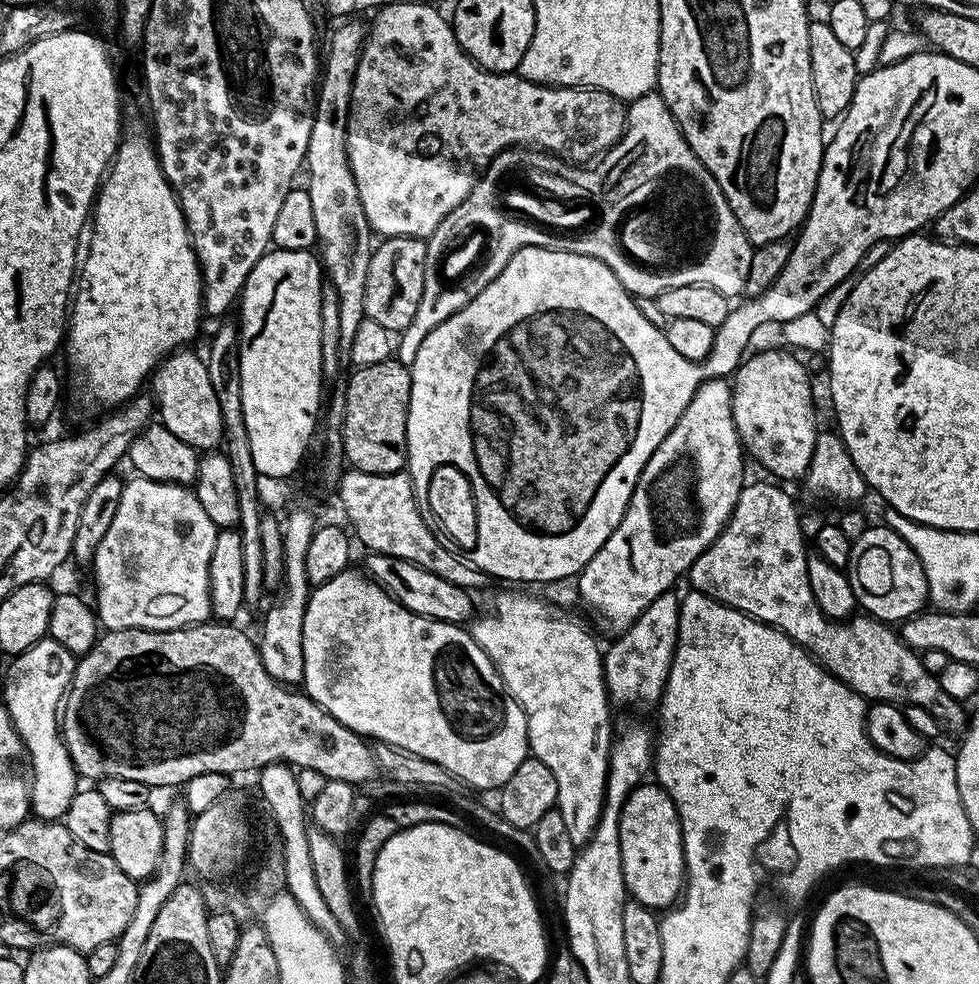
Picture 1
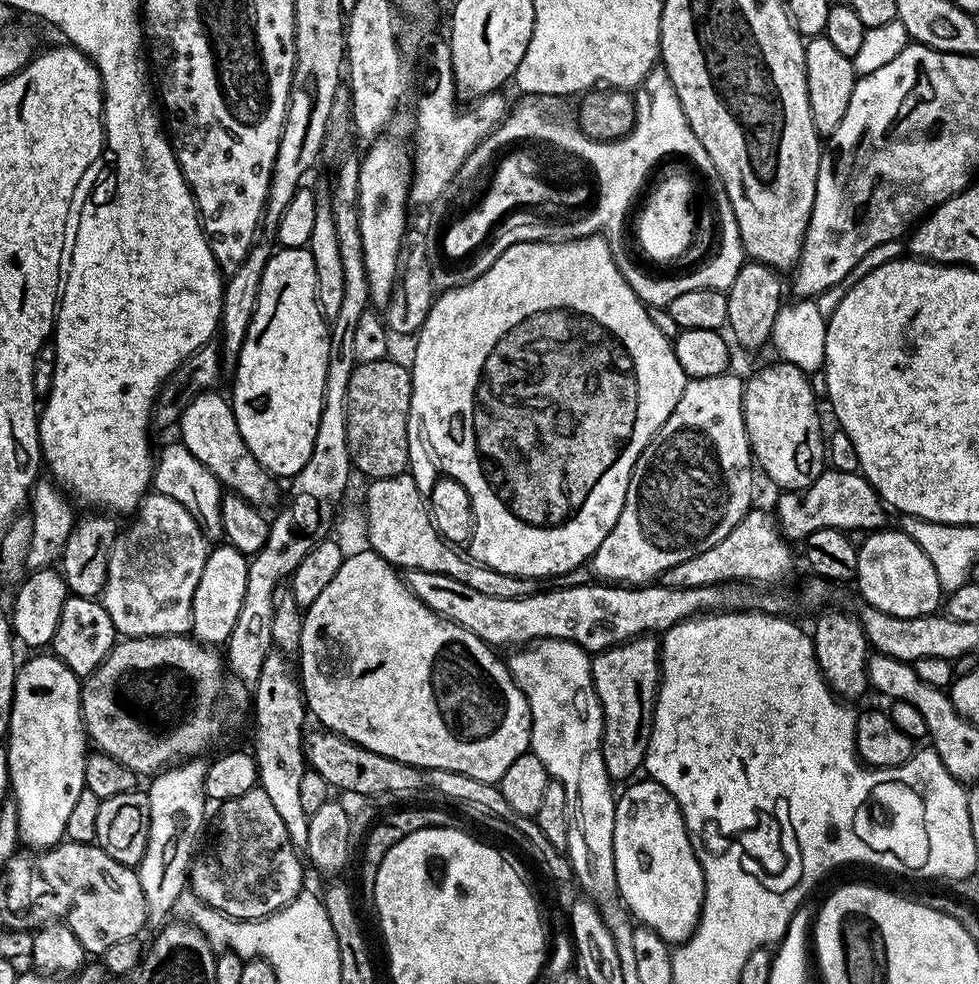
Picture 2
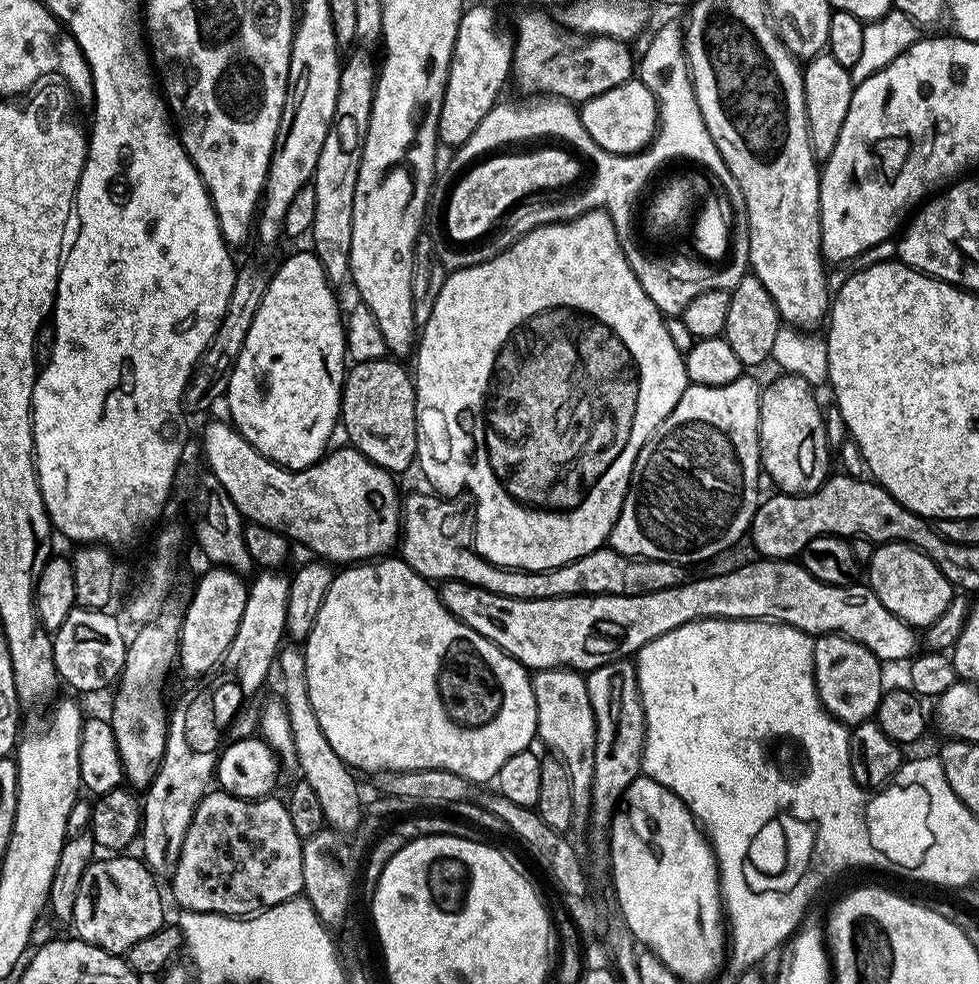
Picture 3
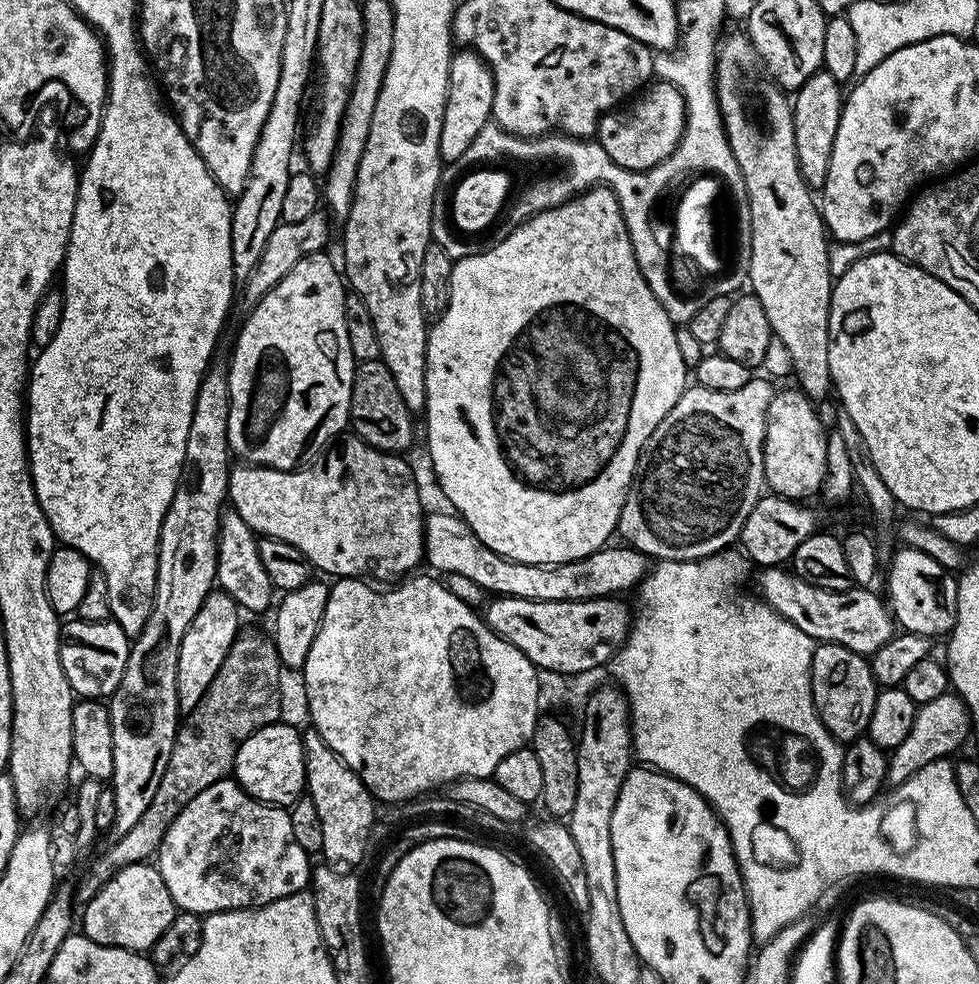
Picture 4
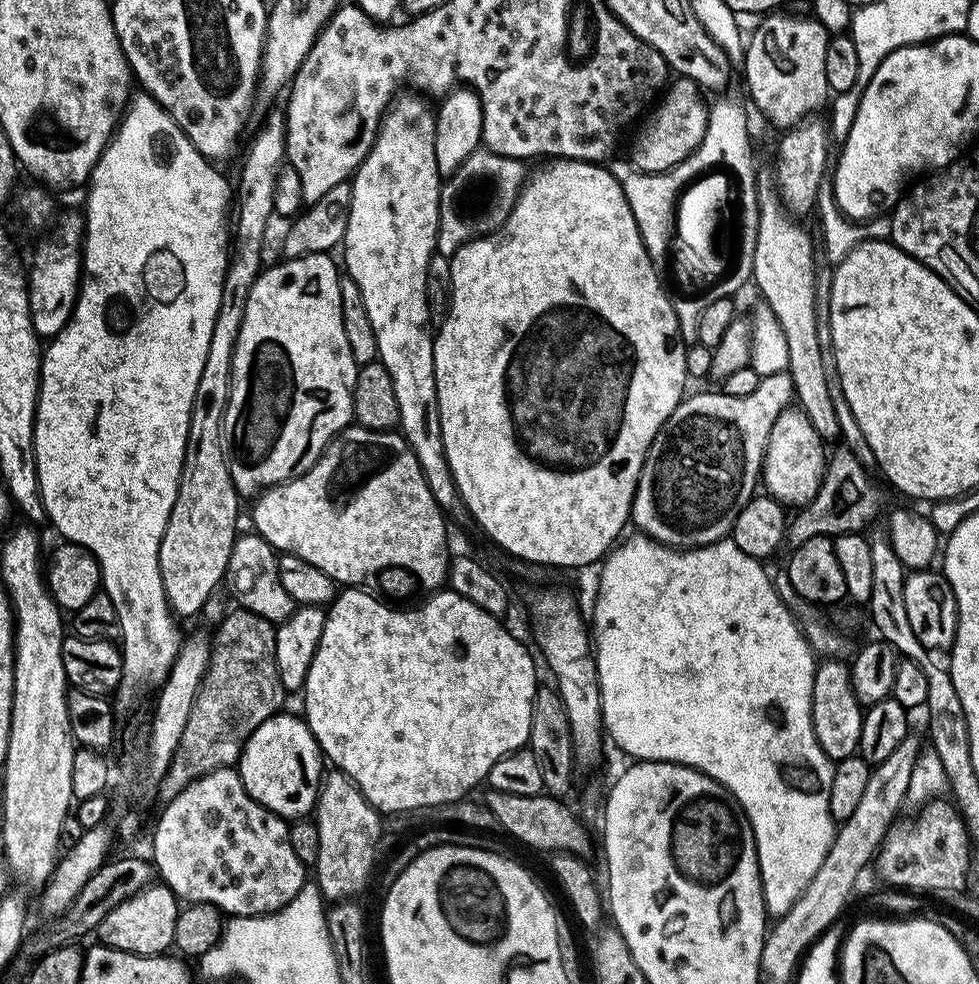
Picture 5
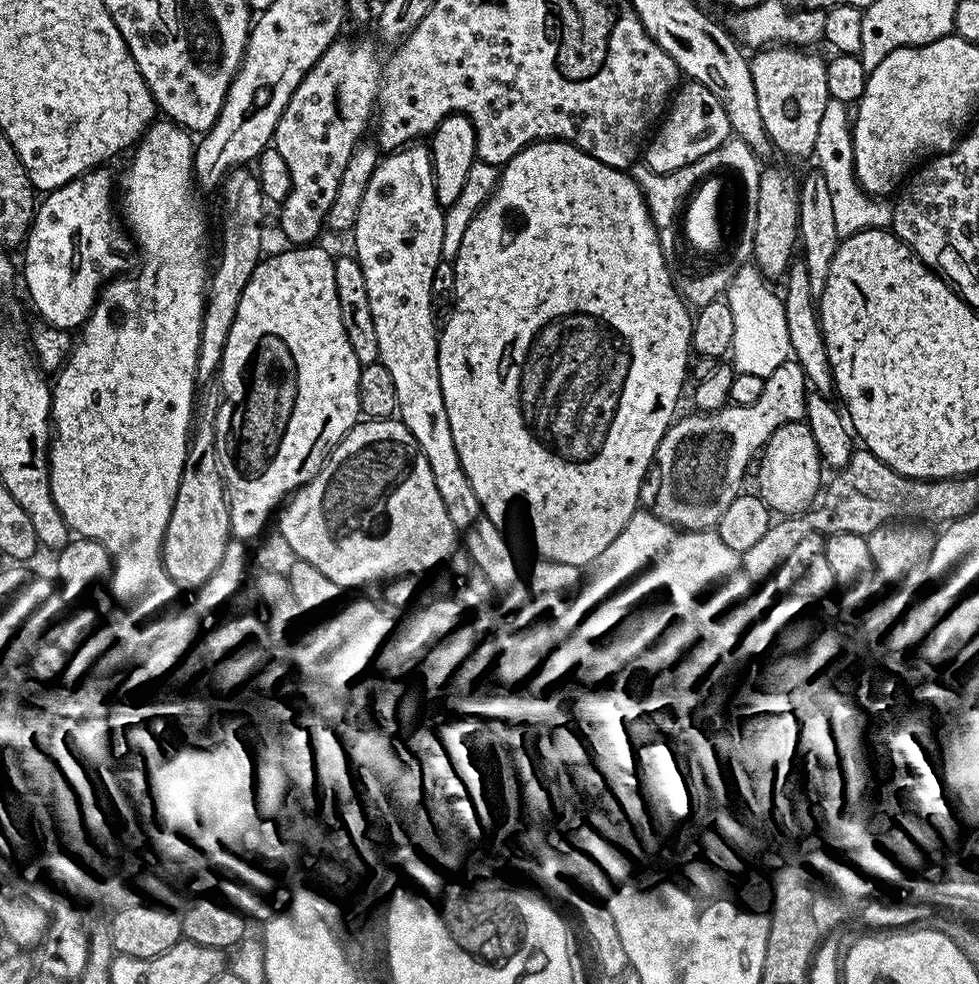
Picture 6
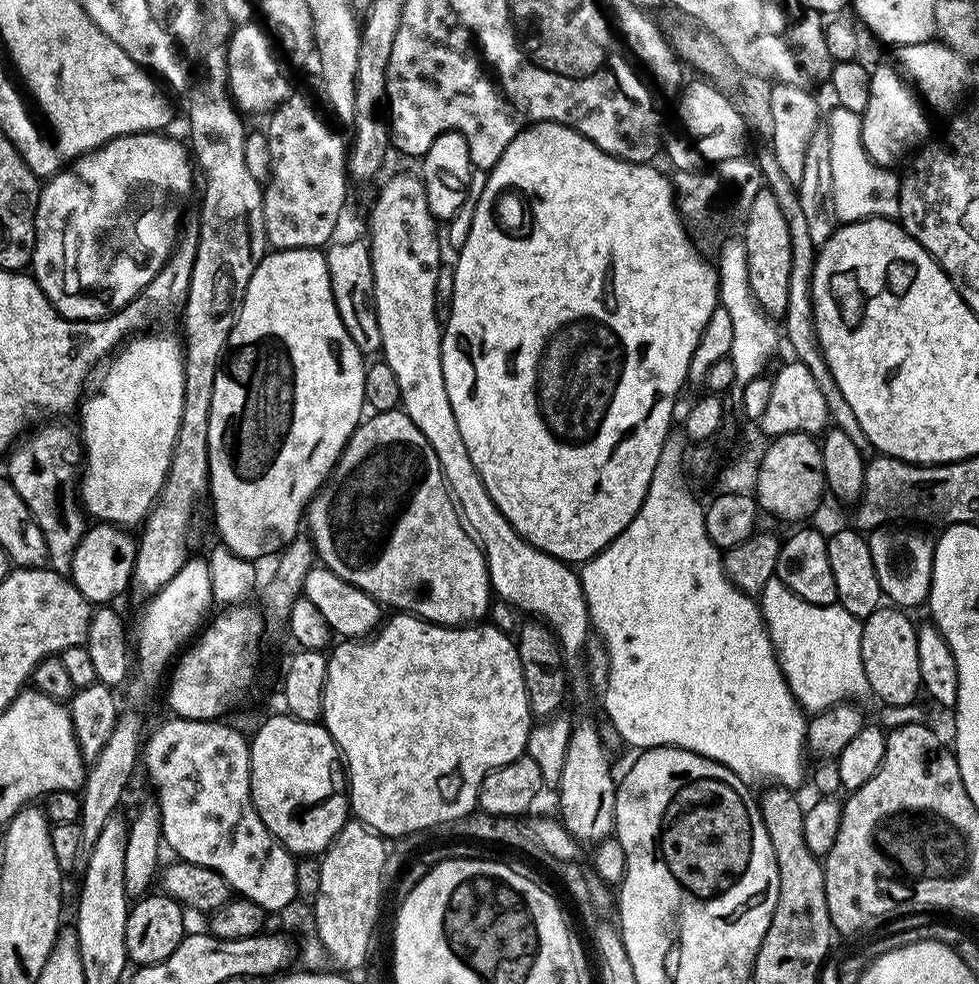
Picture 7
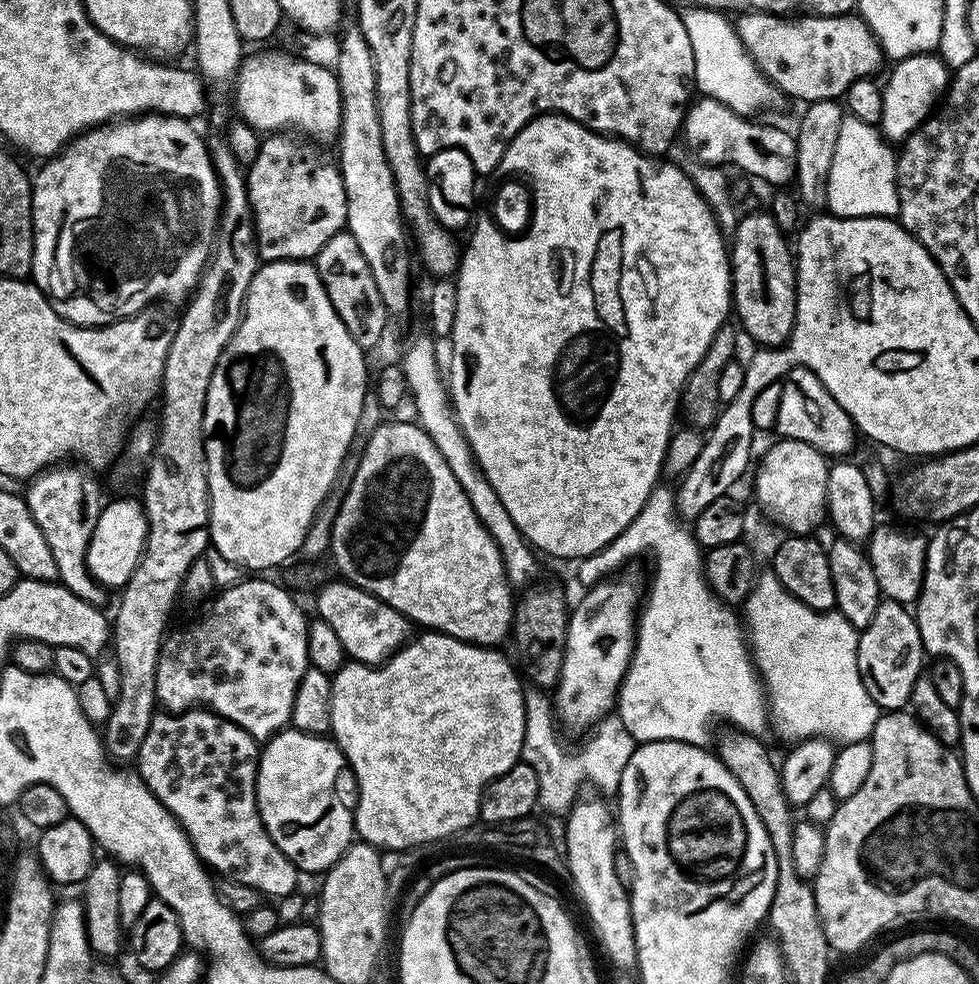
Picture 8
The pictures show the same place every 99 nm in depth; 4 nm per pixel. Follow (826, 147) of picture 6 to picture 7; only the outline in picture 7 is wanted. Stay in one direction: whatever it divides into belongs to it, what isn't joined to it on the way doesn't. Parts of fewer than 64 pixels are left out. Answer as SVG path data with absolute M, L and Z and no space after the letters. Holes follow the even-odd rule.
M833 107L826 127L830 134L830 167L834 173L832 201L837 221L851 222L861 218L882 216L896 218L900 214L900 176L885 165L876 164L866 154L862 142L862 116L854 110Z

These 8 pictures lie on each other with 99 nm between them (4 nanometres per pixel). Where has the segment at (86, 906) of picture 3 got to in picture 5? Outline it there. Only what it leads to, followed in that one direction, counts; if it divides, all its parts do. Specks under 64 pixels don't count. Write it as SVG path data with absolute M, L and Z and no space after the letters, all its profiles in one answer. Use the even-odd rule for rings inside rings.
M153 882L132 898L126 898L96 927L99 943L107 948L122 950L139 956L162 956L174 945L174 922L178 922L181 901L163 882Z

